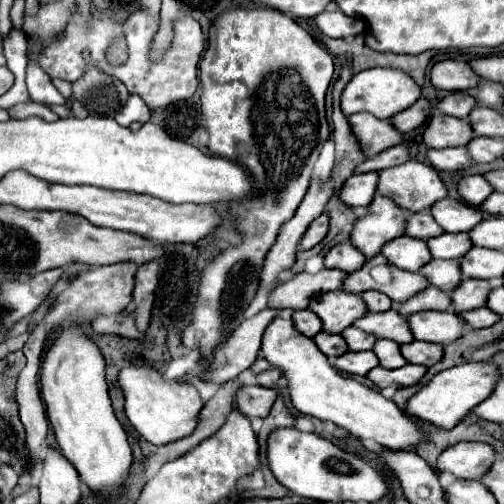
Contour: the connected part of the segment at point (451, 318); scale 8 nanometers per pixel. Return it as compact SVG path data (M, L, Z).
M416 312L408 316L408 322L412 324L412 334L416 340L442 346L458 340L466 330L466 322L452 312Z

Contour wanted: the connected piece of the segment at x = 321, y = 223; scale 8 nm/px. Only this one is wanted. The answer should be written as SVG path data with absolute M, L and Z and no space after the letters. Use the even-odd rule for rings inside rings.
M326 212L320 214L320 216L308 226L308 230L306 230L306 234L304 234L302 242L300 242L300 248L302 248L302 250L308 250L308 248L316 246L316 244L328 234L328 224L330 224L330 216L328 216Z

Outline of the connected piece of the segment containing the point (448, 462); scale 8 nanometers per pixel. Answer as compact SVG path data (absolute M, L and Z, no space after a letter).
M458 442L438 456L438 470L448 470L456 478L480 478L494 464L496 452L486 442Z

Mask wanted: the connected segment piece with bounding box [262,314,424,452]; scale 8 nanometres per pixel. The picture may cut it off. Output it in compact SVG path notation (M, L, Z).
M288 314L276 316L264 330L262 354L292 382L288 384L288 390L298 412L314 416L318 420L334 422L336 426L348 430L352 436L360 440L374 440L388 450L414 452L424 442L422 428L408 414L404 414L404 410L400 410L392 400L380 396L380 392L342 376L334 366L330 366L328 358L318 350L314 340L306 338L294 328Z

